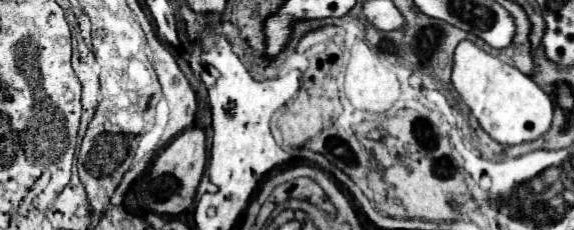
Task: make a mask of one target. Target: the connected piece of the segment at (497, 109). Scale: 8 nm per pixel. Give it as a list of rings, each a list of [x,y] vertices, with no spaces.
[[[463,40],[457,46],[451,80],[481,128],[503,146],[537,140],[551,128],[553,102],[549,94],[521,70],[511,64],[503,64],[497,56],[487,54],[471,40]]]

